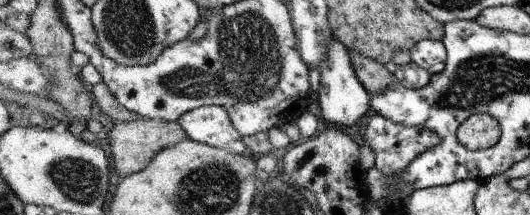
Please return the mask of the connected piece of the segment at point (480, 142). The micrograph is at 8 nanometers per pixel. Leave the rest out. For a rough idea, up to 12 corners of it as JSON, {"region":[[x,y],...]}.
{"region":[[488,114],[468,117],[456,131],[472,151],[495,146],[500,124]]}

